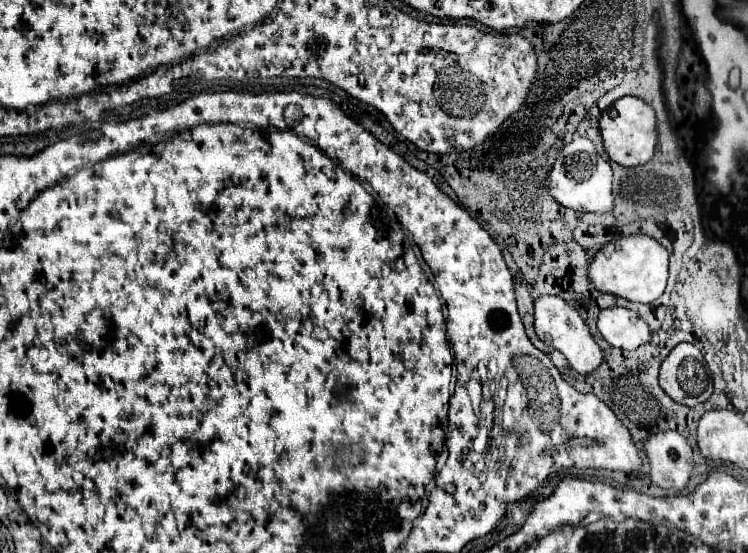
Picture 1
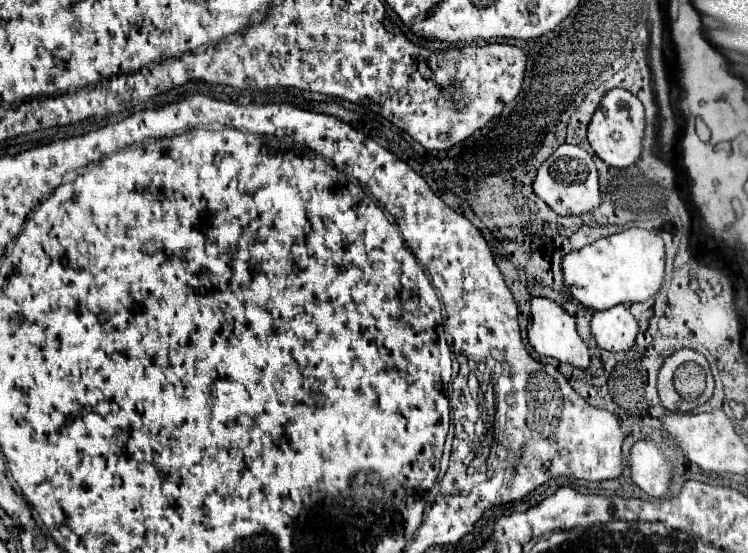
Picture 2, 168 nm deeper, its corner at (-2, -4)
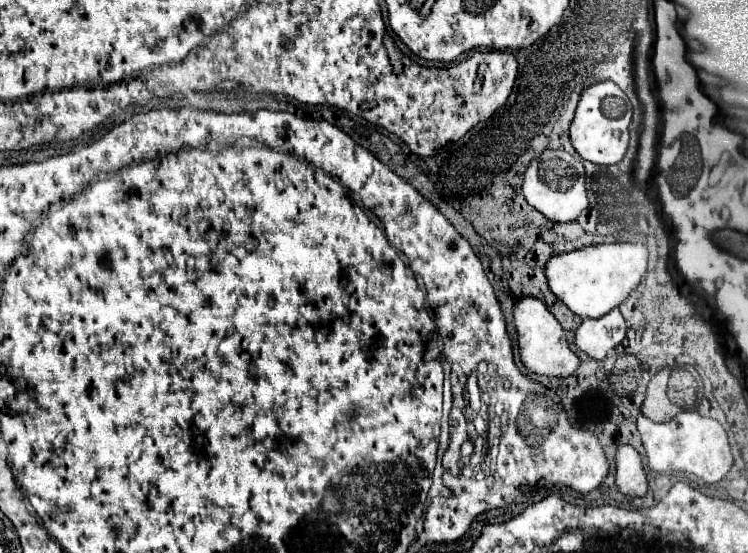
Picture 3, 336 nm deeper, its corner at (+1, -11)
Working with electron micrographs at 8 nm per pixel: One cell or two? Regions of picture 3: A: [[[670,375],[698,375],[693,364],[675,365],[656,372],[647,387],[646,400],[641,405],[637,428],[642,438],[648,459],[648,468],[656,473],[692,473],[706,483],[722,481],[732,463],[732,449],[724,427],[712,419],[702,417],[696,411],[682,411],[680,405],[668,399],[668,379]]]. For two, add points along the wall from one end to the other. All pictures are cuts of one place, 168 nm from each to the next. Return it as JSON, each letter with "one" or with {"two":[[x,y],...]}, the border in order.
{"A":{"two":[[681,411],[664,421],[651,420],[641,414]]}}

